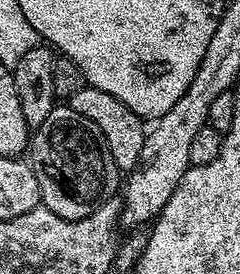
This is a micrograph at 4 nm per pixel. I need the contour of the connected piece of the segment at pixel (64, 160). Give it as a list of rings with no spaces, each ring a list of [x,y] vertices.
[[[69,104],[56,105],[45,124],[34,131],[29,143],[29,161],[37,176],[42,205],[70,222],[81,220],[98,206],[112,201],[121,186],[121,172],[113,164],[113,156],[109,156],[101,128]]]

